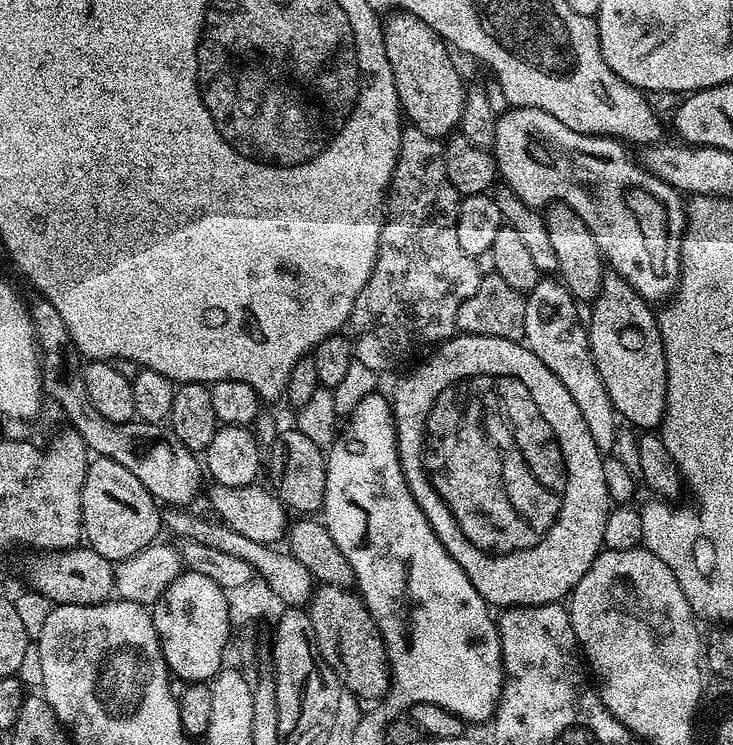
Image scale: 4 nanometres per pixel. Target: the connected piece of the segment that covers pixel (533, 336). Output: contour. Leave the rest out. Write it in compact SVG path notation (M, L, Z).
M542 278L526 296L525 345L550 370L577 403L586 428L602 454L611 453L620 422L610 396L602 385L589 350L587 327L578 316L578 304L565 285L554 278Z

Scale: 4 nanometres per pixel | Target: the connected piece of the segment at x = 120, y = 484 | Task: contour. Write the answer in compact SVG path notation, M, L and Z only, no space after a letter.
M95 457L89 463L80 497L83 498L83 537L90 548L113 564L155 543L162 532L163 515L156 498L114 459Z

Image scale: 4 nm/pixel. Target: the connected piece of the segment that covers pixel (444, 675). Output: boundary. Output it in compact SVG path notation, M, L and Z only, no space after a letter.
M375 391L358 402L357 408L347 417L348 429L345 432L343 429L342 438L335 440L331 448L327 449L326 498L322 509L322 523L326 526L330 538L334 538L338 550L342 550L342 554L346 554L346 562L350 562L350 570L354 570L358 595L368 608L369 614L374 618L380 636L384 640L384 649L388 652L390 680L395 691L397 688L398 691L404 692L408 702L428 700L434 706L442 706L446 710L450 710L450 714L459 716L469 725L480 724L483 720L491 721L495 717L496 705L500 703L500 695L504 689L504 663L502 662L502 646L500 645L500 630L497 621L494 616L491 616L493 613L490 611L488 603L480 597L478 590L474 590L470 578L466 578L462 566L458 566L458 562L454 562L454 558L446 550L446 546L442 546L442 542L434 534L426 514L422 514L422 506L418 506L418 502L414 502L406 478L402 474L400 455L396 445L396 419L392 417L392 405L387 395L380 395L379 391Z

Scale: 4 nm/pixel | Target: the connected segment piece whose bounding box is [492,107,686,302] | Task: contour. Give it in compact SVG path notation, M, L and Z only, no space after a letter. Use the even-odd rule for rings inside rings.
M509 107L508 111L497 117L494 144L492 153L495 158L499 179L510 190L514 190L514 194L518 194L518 198L522 198L522 202L526 202L526 206L537 210L547 209L549 204L555 203L570 206L574 210L574 214L578 214L578 218L582 218L582 222L590 230L590 234L594 234L594 242L598 242L600 255L604 257L607 267L615 275L621 276L646 301L655 302L655 300L660 300L659 302L664 302L671 297L680 281L680 239L684 236L686 200L679 191L671 188L666 182L660 181L654 174L648 172L635 155L632 157L624 149L627 148L625 141L618 140L614 136L587 136L578 130L570 130L570 126L562 126L562 122L558 122L558 118L554 118L554 114L546 114L546 110Z

